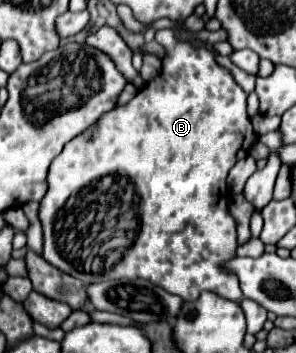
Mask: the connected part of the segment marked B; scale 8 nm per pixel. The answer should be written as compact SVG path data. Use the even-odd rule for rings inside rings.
M158 30L156 32L156 42L164 46L164 58L162 58L162 72L150 80L126 106L114 108L108 114L104 114L96 128L84 132L82 136L70 140L64 150L52 160L50 172L48 172L48 192L40 202L38 218L44 230L44 250L42 256L46 262L56 266L58 270L78 278L84 284L92 282L102 282L102 280L112 280L112 278L144 278L150 280L152 284L164 288L170 294L180 296L184 302L190 302L198 298L204 290L210 290L222 298L230 298L238 302L242 298L242 292L238 290L238 280L232 274L226 274L220 264L232 260L236 256L236 222L230 216L228 204L228 172L232 166L245 158L249 154L250 148L256 142L256 134L252 128L252 122L246 114L246 92L230 78L228 70L222 70L222 66L216 64L216 54L204 44L180 44L172 30Z

